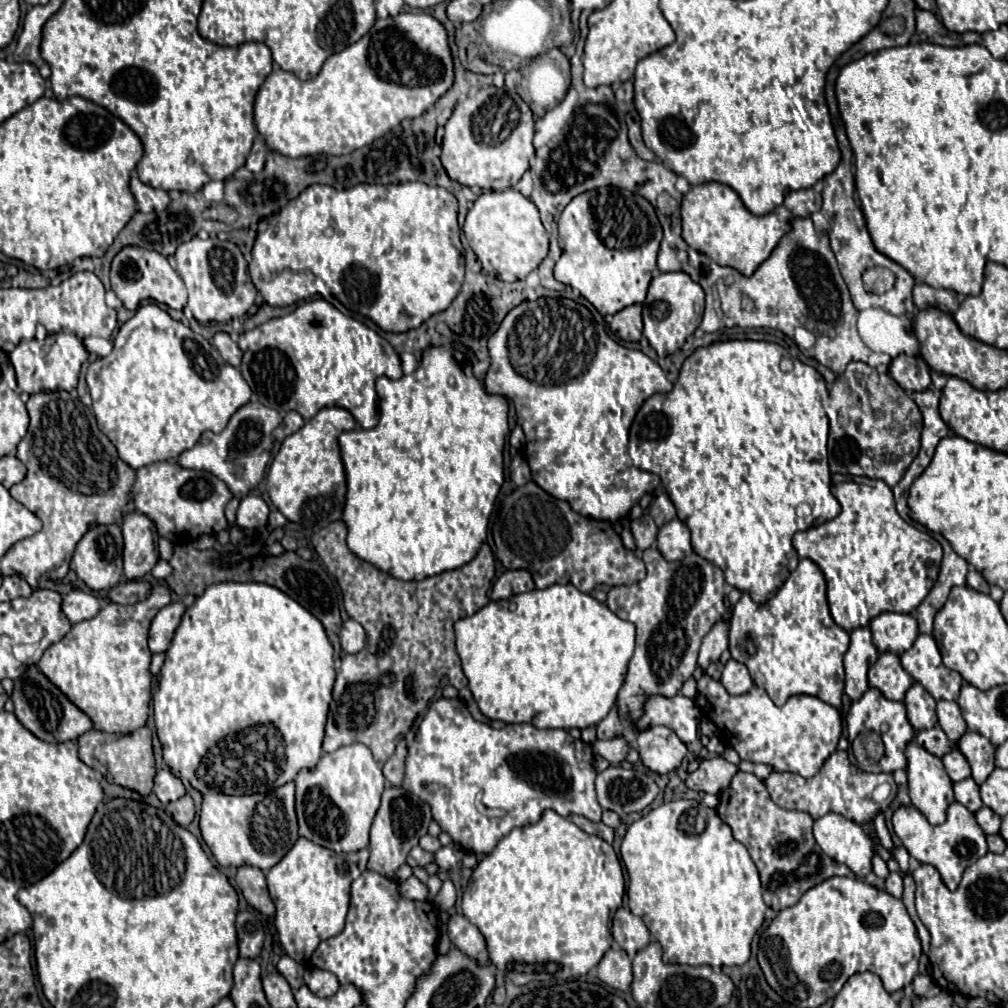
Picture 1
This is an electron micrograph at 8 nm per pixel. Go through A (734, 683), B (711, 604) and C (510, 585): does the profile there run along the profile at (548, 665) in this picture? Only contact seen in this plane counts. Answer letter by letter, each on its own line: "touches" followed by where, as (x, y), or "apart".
A: apart
B: touches (634, 644)
C: touches (513, 594)

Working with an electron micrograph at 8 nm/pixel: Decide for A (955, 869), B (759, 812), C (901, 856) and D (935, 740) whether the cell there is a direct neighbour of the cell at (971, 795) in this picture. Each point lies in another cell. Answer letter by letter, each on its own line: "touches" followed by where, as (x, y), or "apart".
A: touches (964, 806)
B: apart
C: apart
D: apart

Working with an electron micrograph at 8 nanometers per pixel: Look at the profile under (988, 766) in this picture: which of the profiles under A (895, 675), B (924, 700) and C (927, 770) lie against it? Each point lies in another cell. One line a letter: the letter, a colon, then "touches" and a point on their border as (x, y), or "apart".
A: apart
B: apart
C: apart

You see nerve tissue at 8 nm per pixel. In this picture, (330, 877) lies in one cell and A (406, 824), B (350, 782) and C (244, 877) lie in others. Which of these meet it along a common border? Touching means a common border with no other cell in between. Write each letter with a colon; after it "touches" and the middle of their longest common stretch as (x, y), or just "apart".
A: touches (368, 858)
B: touches (330, 848)
C: touches (269, 894)

